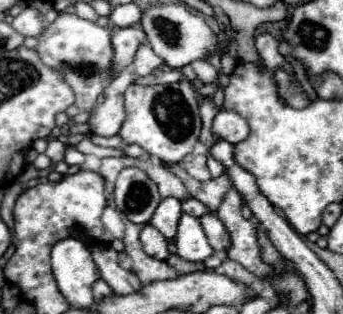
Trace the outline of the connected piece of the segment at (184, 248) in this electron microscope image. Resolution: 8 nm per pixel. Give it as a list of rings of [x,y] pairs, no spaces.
[[[183,213],[179,219],[175,247],[177,255],[185,261],[205,261],[213,253],[199,219],[187,213]]]

